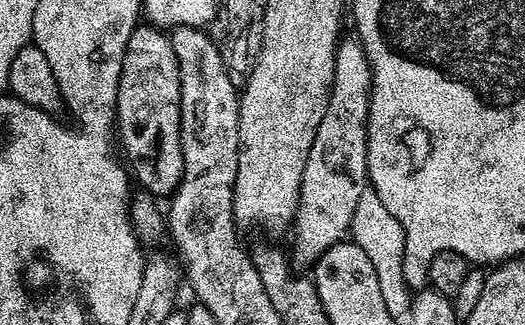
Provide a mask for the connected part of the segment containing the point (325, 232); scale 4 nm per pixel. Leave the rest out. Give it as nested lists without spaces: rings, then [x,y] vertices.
[[[340,39],[335,50],[335,78],[331,83],[331,97],[327,100],[325,118],[317,126],[315,142],[307,159],[303,185],[300,188],[299,207],[295,210],[295,256],[299,260],[315,262],[324,256],[334,244],[348,235],[351,219],[357,208],[358,198],[369,184],[367,175],[367,113],[371,94],[371,61],[358,39]]]

